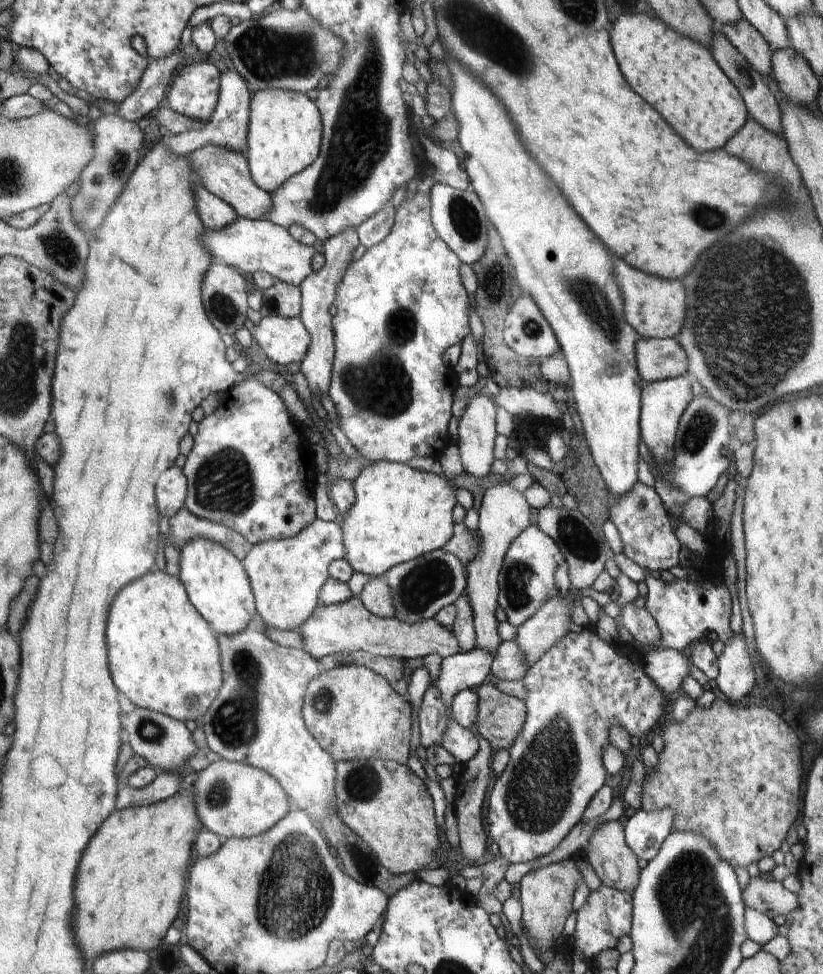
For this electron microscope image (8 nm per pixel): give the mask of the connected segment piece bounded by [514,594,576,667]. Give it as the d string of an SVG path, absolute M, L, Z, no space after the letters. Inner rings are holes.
M566 596L549 597L545 603L517 628L514 642L531 667L568 631L574 600Z

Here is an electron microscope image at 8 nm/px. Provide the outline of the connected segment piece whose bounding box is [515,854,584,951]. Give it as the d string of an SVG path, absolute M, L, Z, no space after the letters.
M576 855L558 862L547 864L527 872L516 888L515 896L522 905L521 922L526 926L531 937L541 951L545 946L554 948L554 940L562 936L564 922L572 910L574 892L580 882L584 881L582 873L576 866Z

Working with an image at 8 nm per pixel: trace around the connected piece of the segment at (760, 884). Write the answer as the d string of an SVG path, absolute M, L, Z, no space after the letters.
M770 876L750 877L744 892L748 908L776 916L792 915L800 907L797 894L786 889Z

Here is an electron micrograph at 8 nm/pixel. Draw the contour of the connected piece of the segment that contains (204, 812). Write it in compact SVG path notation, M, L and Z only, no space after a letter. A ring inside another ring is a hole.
M226 759L216 760L198 771L193 796L196 797L197 816L201 824L223 840L262 835L284 819L291 807L288 793L269 772Z

